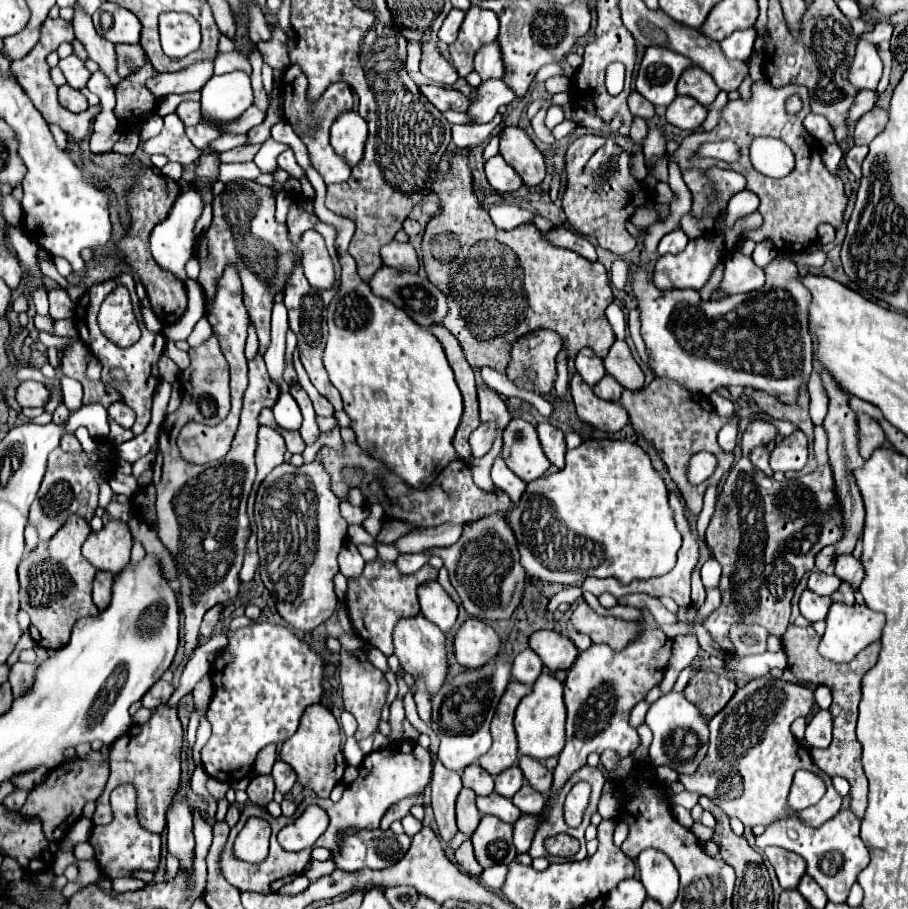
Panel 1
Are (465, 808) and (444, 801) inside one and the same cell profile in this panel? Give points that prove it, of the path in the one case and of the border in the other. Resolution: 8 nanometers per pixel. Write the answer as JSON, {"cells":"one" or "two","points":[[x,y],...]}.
{"cells":"two","points":[[459,831],[457,827],[457,820],[455,817],[455,803],[458,794],[462,791],[463,787]]}

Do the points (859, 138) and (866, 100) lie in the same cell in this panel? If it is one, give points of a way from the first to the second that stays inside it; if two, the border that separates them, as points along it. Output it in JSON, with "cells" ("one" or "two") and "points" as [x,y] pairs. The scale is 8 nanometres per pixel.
{"cells":"two","points":[[852,127],[866,112],[869,112],[870,110],[872,110],[872,108],[877,107]]}

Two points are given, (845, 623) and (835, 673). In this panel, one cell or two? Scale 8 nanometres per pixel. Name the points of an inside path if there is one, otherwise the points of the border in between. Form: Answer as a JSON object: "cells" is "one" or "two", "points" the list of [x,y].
{"cells":"two","points":[[821,637],[818,652],[826,660],[831,660],[838,664],[851,662],[864,648],[880,641]]}

